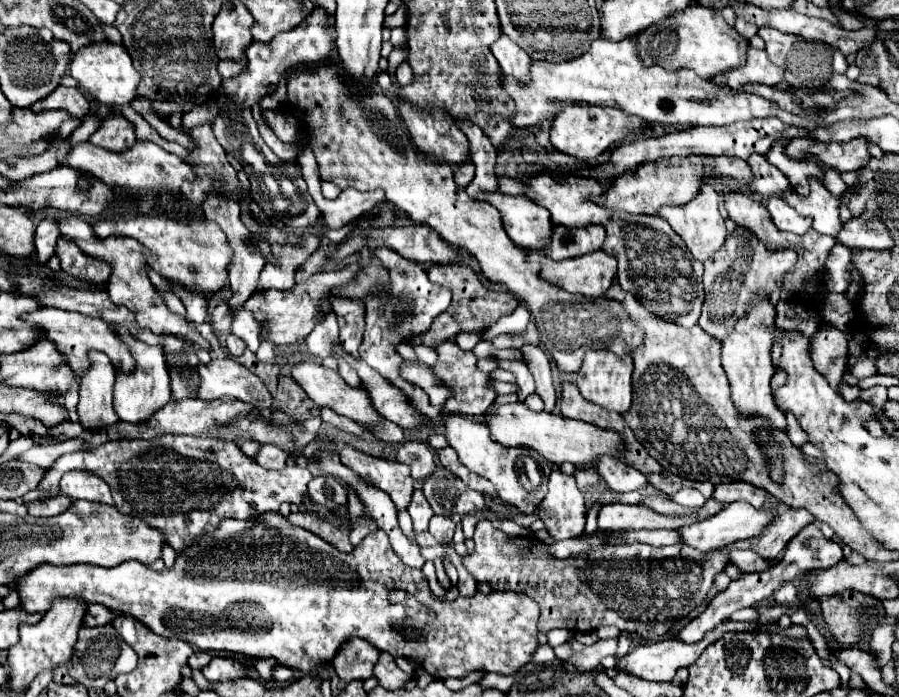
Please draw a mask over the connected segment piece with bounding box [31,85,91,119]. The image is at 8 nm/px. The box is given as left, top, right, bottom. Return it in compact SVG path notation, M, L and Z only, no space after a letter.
M59 85L43 101L37 101L35 105L31 105L31 111L35 111L35 113L49 111L49 109L53 109L53 111L61 109L61 111L67 111L71 117L79 117L79 119L83 119L91 111L89 99L85 97L83 91L71 89L71 87L63 87L63 85Z

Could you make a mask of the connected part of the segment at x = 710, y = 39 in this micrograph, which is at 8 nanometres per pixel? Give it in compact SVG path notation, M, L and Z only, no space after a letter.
M689 5L683 13L667 17L665 27L667 29L659 31L659 23L655 23L637 35L637 53L643 65L661 65L667 71L693 69L699 77L711 81L715 75L737 69L745 63L749 41L731 29L715 9Z

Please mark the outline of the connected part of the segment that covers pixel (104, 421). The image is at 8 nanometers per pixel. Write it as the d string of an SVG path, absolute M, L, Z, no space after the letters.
M91 353L91 365L79 387L79 423L89 429L107 427L119 421L113 409L115 367L103 353Z

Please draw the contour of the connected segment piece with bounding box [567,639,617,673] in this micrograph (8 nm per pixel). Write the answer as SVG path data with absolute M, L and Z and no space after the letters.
M603 639L603 641L597 641L595 645L591 647L585 647L581 653L575 653L567 663L575 667L575 671L581 671L581 673L589 673L589 671L595 671L601 663L603 657L607 655L617 655L617 639Z

